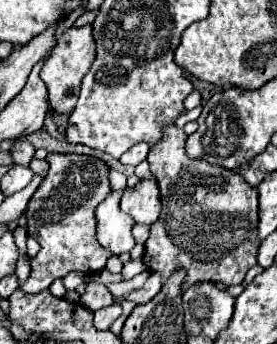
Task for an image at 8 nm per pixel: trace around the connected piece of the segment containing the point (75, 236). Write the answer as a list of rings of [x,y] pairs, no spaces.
[[[48,153],[46,159],[50,161],[48,175],[26,207],[28,235],[36,237],[40,251],[30,259],[32,271],[22,283],[24,293],[44,291],[54,279],[70,271],[98,273],[110,257],[110,251],[102,249],[96,241],[96,207],[112,191],[108,179],[110,167],[102,159],[76,153]]]

